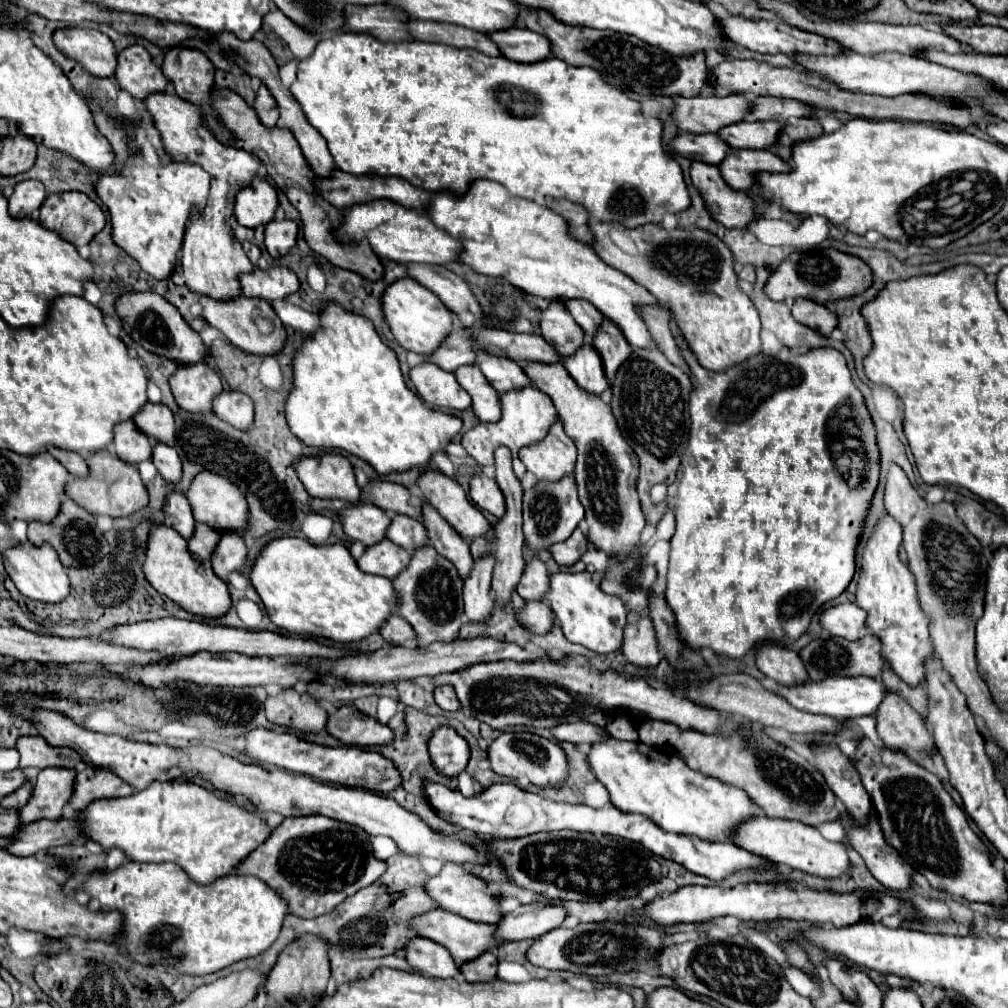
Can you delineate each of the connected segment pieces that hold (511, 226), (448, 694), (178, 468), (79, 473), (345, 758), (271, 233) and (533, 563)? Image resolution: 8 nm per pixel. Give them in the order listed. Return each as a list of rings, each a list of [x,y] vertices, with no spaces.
[[[476,180],[468,194],[458,200],[456,196],[448,196],[448,192],[434,194],[426,214],[436,226],[462,242],[464,252],[460,254],[460,262],[472,270],[506,278],[522,292],[542,296],[550,302],[584,298],[620,328],[632,348],[656,348],[640,314],[644,306],[658,304],[656,298],[620,270],[602,262],[592,246],[572,238],[570,226],[560,214],[530,200],[516,198],[492,180]]]
[[[440,686],[440,688],[436,688],[434,690],[434,700],[436,700],[436,704],[442,710],[450,710],[450,712],[460,710],[460,702],[458,702],[456,692],[454,692],[452,686]]]
[[[156,442],[154,452],[152,452],[152,462],[166,482],[176,484],[182,478],[182,464],[180,464],[180,458],[174,446]]]
[[[48,448],[48,452],[76,478],[82,478],[82,476],[88,476],[88,466],[86,466],[86,460],[76,454],[76,452],[60,452],[60,448]]]
[[[256,728],[244,736],[244,754],[248,754],[254,760],[274,764],[274,766],[284,768],[294,774],[304,774],[304,776],[310,776],[320,782],[332,782],[332,784],[340,784],[340,786],[348,786],[348,788],[364,788],[370,792],[386,794],[386,792],[394,790],[396,786],[400,786],[400,772],[396,770],[396,766],[390,760],[386,760],[378,752],[362,750],[358,746],[330,748],[330,746],[306,742],[294,734]]]
[[[272,220],[266,224],[266,250],[272,258],[280,258],[290,252],[290,248],[296,244],[298,236],[298,224],[294,220]]]
[[[534,556],[524,566],[524,574],[516,590],[524,600],[542,600],[548,590],[548,584],[550,584],[550,578],[548,578],[546,564],[538,556]]]

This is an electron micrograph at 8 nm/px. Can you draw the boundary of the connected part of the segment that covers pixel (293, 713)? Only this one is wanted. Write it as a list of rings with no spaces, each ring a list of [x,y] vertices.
[[[282,690],[276,696],[268,696],[264,702],[266,718],[274,724],[296,728],[302,732],[324,730],[328,714],[306,692]]]

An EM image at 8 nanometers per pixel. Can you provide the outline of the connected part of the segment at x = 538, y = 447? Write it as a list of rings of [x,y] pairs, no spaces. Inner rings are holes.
[[[556,420],[544,440],[522,448],[518,456],[528,468],[528,472],[532,472],[538,480],[556,482],[562,476],[572,476],[576,462],[576,446],[566,436],[562,422]]]

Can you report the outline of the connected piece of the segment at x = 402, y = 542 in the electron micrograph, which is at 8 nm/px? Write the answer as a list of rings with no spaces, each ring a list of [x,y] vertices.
[[[392,516],[392,522],[386,530],[386,538],[394,544],[402,546],[408,552],[414,552],[420,546],[426,546],[428,534],[420,520],[412,520],[410,516]]]

